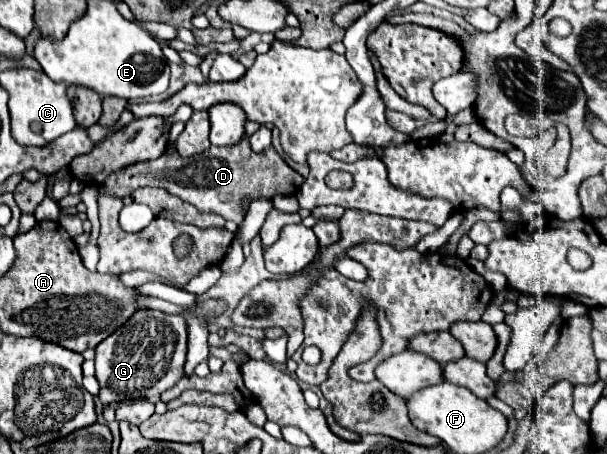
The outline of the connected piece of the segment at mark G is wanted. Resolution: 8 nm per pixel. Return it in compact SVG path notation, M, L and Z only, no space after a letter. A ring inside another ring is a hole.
M138 309L118 331L96 347L96 379L100 383L98 399L102 405L150 399L156 401L164 391L184 377L188 353L188 329L182 315L168 315L154 309Z

